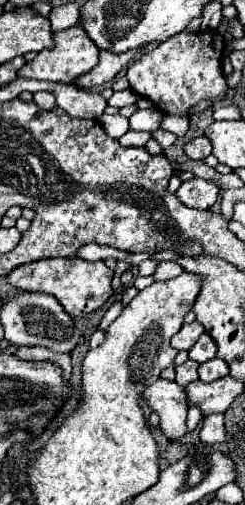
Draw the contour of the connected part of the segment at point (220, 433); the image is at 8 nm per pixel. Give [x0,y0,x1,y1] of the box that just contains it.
[200,414,228,444]

